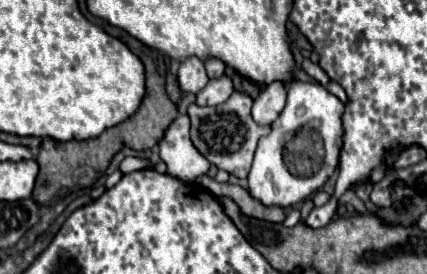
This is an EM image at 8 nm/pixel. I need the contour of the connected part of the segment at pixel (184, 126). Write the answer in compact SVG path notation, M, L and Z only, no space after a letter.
M178 115L158 141L160 159L168 165L168 175L194 183L210 169L208 159L198 153L190 141L190 117Z

